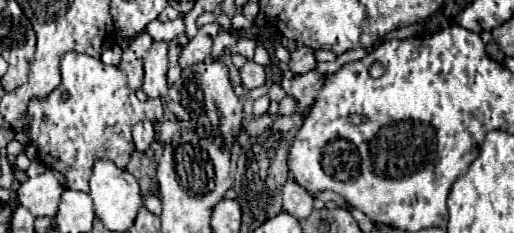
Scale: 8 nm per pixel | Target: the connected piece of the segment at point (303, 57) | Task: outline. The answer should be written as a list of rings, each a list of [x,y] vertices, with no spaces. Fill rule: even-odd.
[[[297,47],[293,53],[291,53],[291,59],[289,59],[289,69],[297,75],[303,75],[307,71],[311,71],[315,67],[315,57],[313,57],[313,49],[309,47]]]

